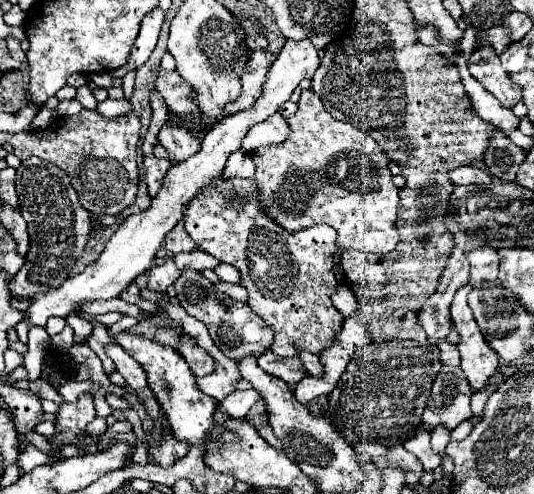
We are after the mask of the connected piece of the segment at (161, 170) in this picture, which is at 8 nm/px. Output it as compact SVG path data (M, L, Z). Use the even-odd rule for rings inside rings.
M155 156L145 158L143 170L145 170L145 182L147 182L147 188L149 188L149 196L151 198L155 198L157 192L159 192L159 188L163 186L163 180L165 180L169 168L171 168L171 162L169 160L155 158Z

